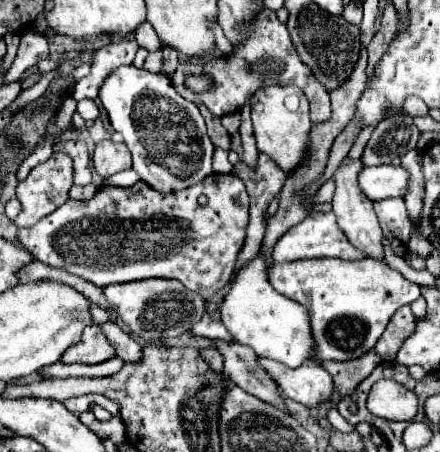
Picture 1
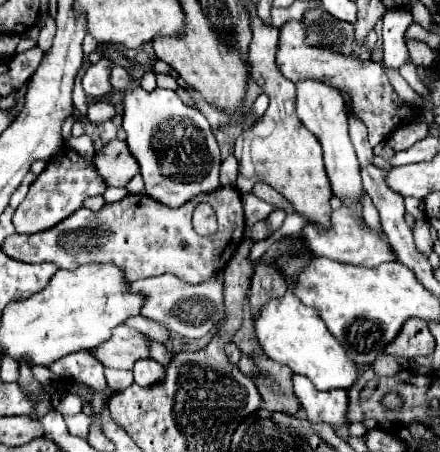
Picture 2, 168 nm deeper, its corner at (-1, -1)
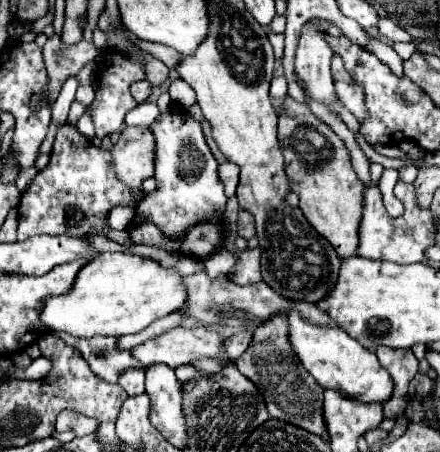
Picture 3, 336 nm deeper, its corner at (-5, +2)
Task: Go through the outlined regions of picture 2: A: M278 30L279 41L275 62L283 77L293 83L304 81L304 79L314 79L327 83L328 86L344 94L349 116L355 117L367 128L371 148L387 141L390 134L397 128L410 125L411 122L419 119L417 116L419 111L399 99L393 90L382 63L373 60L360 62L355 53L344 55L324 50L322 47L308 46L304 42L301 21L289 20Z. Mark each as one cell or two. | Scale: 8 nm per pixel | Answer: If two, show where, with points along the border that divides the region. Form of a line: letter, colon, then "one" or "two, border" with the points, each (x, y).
A: one

